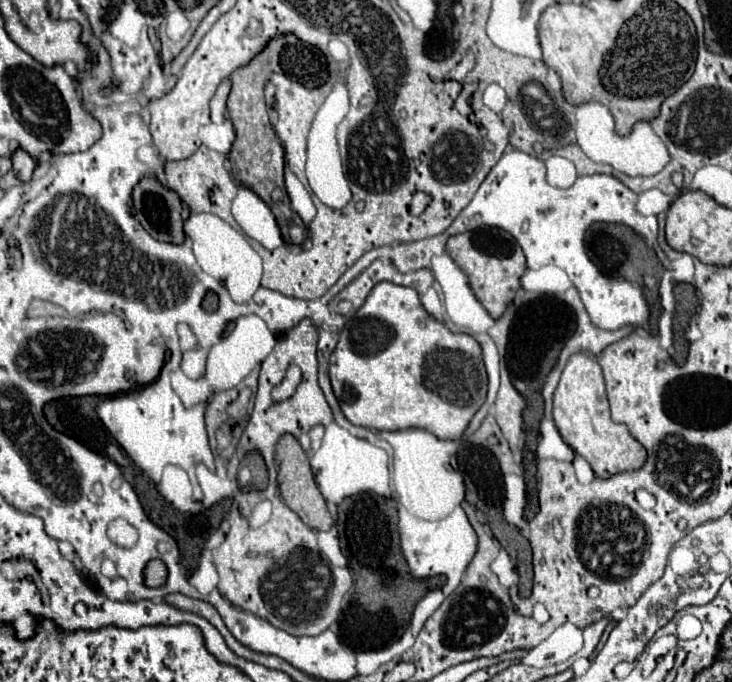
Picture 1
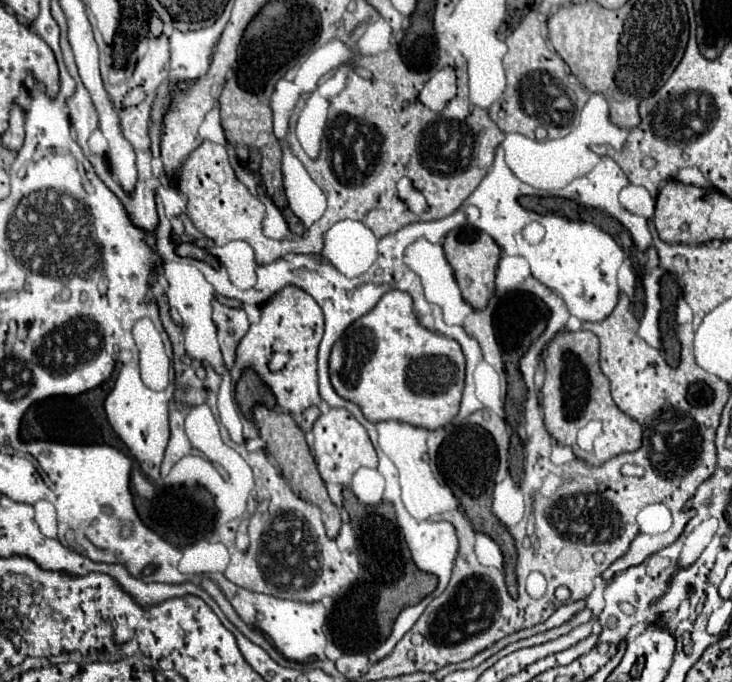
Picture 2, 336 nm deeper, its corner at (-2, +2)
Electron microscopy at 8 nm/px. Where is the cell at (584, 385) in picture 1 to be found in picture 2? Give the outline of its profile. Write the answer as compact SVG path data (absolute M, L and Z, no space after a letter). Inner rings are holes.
M590 330L558 332L546 348L544 368L546 374L544 374L540 406L544 412L546 430L550 432L552 438L556 438L558 444L570 446L580 460L592 466L600 466L622 452L634 452L640 448L642 428L634 418L624 414L614 404L610 396L608 378L602 374L598 364L598 338ZM588 420L604 422L604 434L596 440L594 452L584 452L576 446L578 428L582 428Z

